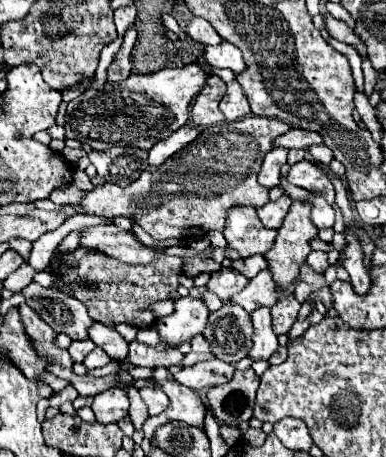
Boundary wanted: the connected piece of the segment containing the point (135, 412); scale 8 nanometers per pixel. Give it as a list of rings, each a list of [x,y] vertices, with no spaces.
[[[131,389],[129,393],[131,393],[131,395],[129,395],[129,397],[131,397],[129,417],[131,417],[133,425],[135,425],[135,429],[141,431],[141,429],[143,429],[143,423],[149,419],[149,413],[147,413],[147,409],[145,409],[145,401],[141,401],[139,391],[137,391],[137,389]]]

